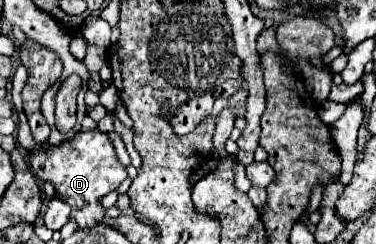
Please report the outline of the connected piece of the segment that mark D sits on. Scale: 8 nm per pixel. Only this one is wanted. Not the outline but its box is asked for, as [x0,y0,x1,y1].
[29,130,127,228]

